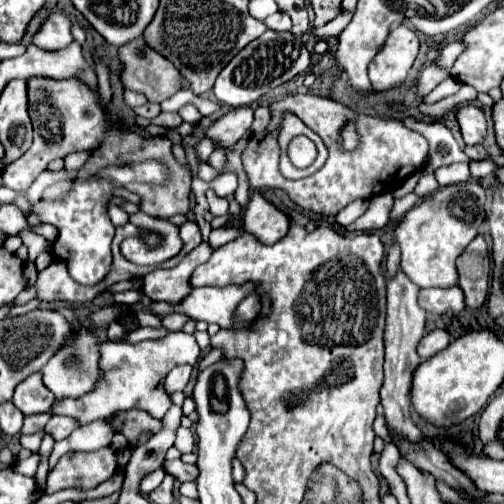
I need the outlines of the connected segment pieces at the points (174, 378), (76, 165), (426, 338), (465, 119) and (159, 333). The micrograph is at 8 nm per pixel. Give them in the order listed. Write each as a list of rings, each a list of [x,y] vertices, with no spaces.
[[[177,365],[175,369],[171,369],[171,373],[165,379],[165,391],[173,393],[173,391],[183,391],[185,385],[189,383],[193,367],[191,365]]]
[[[81,151],[81,153],[73,153],[73,155],[67,155],[65,157],[65,169],[81,169],[87,159],[91,157],[91,151]]]
[[[435,329],[435,331],[427,333],[427,335],[423,335],[423,339],[417,345],[417,355],[421,359],[429,359],[435,353],[439,353],[441,349],[445,349],[449,343],[451,343],[449,333],[447,331],[441,331],[441,329]]]
[[[463,105],[457,109],[457,123],[461,127],[463,141],[467,145],[481,143],[487,133],[487,123],[483,111],[477,105]]]
[[[165,327],[161,329],[135,329],[135,331],[129,331],[127,333],[127,341],[129,343],[139,343],[143,339],[161,339],[165,337],[169,331]]]

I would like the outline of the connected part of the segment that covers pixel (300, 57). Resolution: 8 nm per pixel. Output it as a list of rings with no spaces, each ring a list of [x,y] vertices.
[[[269,29],[227,63],[227,67],[219,73],[215,81],[213,93],[221,103],[229,107],[245,107],[257,101],[269,89],[279,87],[285,81],[293,79],[295,75],[309,71],[309,67],[311,67],[311,53],[307,51],[301,39],[297,39],[289,31],[279,33],[279,31]]]

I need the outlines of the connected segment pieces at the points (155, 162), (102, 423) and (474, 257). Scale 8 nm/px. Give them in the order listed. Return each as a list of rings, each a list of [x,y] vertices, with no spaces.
[[[147,159],[143,163],[135,165],[113,165],[107,169],[101,169],[95,177],[87,181],[75,181],[73,189],[63,197],[55,201],[39,201],[37,205],[31,205],[27,195],[21,193],[13,205],[21,211],[31,211],[33,215],[39,215],[41,223],[49,223],[57,227],[59,235],[55,243],[51,245],[53,261],[63,261],[71,273],[71,279],[75,279],[81,285],[95,285],[107,277],[111,271],[111,239],[115,233],[115,225],[109,219],[107,205],[113,197],[115,189],[123,189],[127,183],[151,183],[151,185],[163,185],[169,179],[169,167],[159,159]]]
[[[97,419],[95,423],[87,423],[87,427],[75,429],[67,439],[61,439],[55,443],[48,459],[49,469],[53,469],[59,457],[69,451],[95,451],[111,445],[113,433],[115,431],[107,419]]]
[[[477,235],[457,259],[459,287],[465,293],[467,307],[481,307],[489,291],[491,257],[483,235]]]

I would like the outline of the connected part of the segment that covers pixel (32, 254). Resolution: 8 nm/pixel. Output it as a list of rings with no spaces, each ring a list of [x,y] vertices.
[[[21,231],[19,236],[28,248],[28,261],[31,262],[34,262],[41,253],[45,252],[49,245],[49,241],[43,236],[30,231]]]

